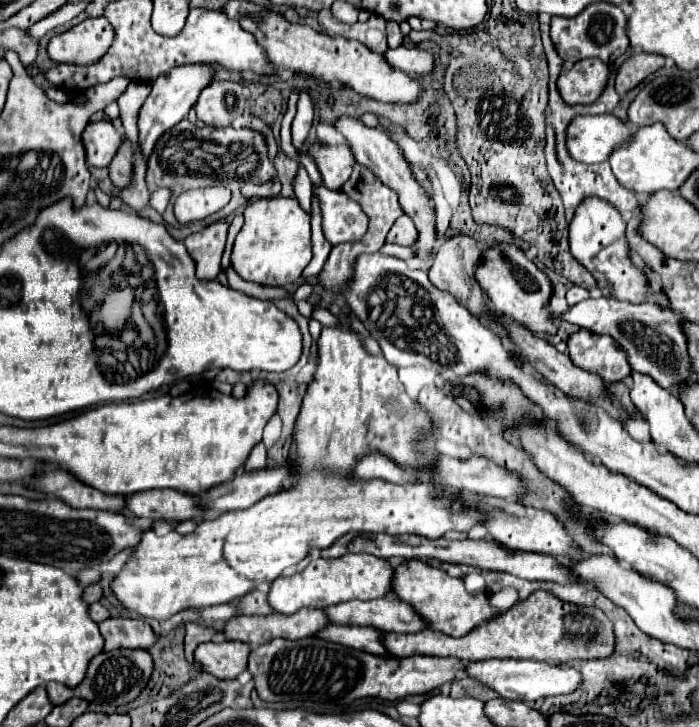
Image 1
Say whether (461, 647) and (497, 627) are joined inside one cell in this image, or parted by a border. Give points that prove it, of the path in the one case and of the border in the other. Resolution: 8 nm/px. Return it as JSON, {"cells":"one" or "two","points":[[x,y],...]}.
{"cells":"one","points":[[464,644],[486,642]]}

